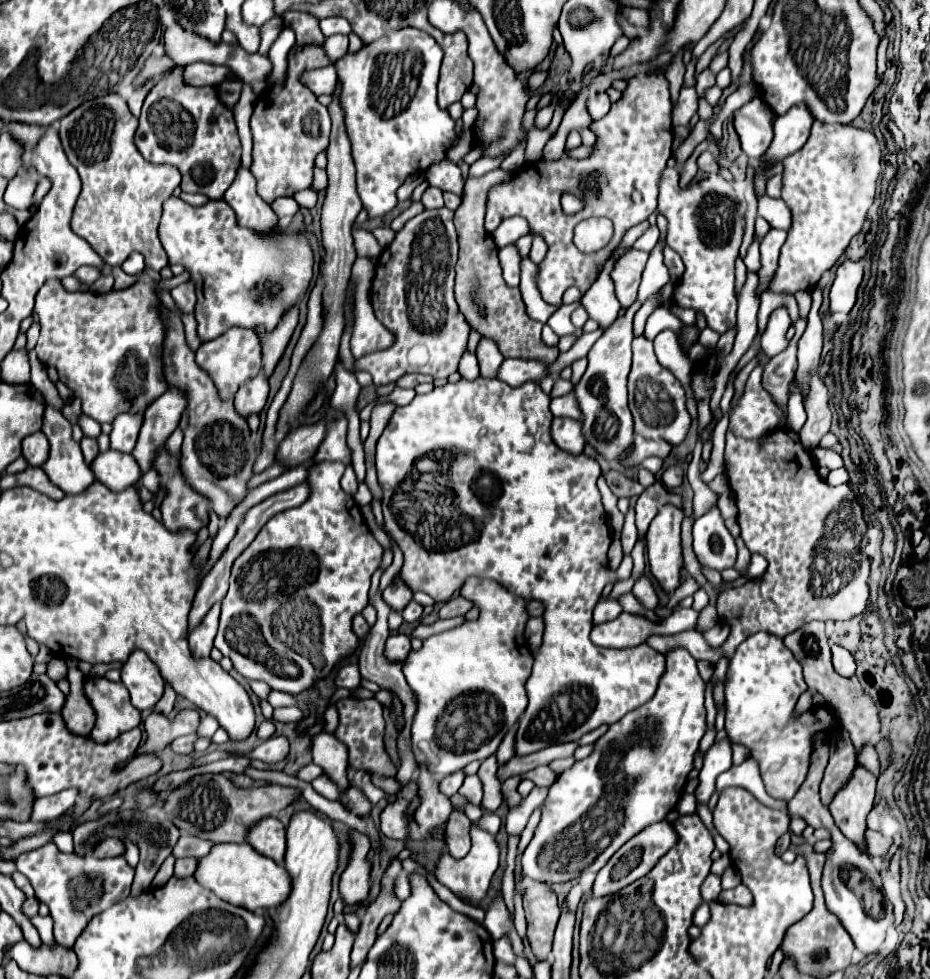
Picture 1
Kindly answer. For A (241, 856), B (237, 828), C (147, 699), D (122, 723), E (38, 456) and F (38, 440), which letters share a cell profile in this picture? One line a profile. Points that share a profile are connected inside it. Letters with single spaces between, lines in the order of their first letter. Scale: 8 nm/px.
A
B
C
D
E F

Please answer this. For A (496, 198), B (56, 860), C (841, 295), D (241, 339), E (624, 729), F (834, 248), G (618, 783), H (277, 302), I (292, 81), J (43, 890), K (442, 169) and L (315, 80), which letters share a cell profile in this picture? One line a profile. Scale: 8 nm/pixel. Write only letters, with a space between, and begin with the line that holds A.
A
B J
C
D
E G
F
H
I
K
L

